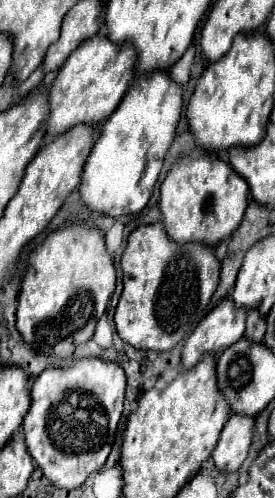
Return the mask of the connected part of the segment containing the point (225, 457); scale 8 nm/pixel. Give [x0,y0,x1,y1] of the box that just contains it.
[212,414,254,474]

